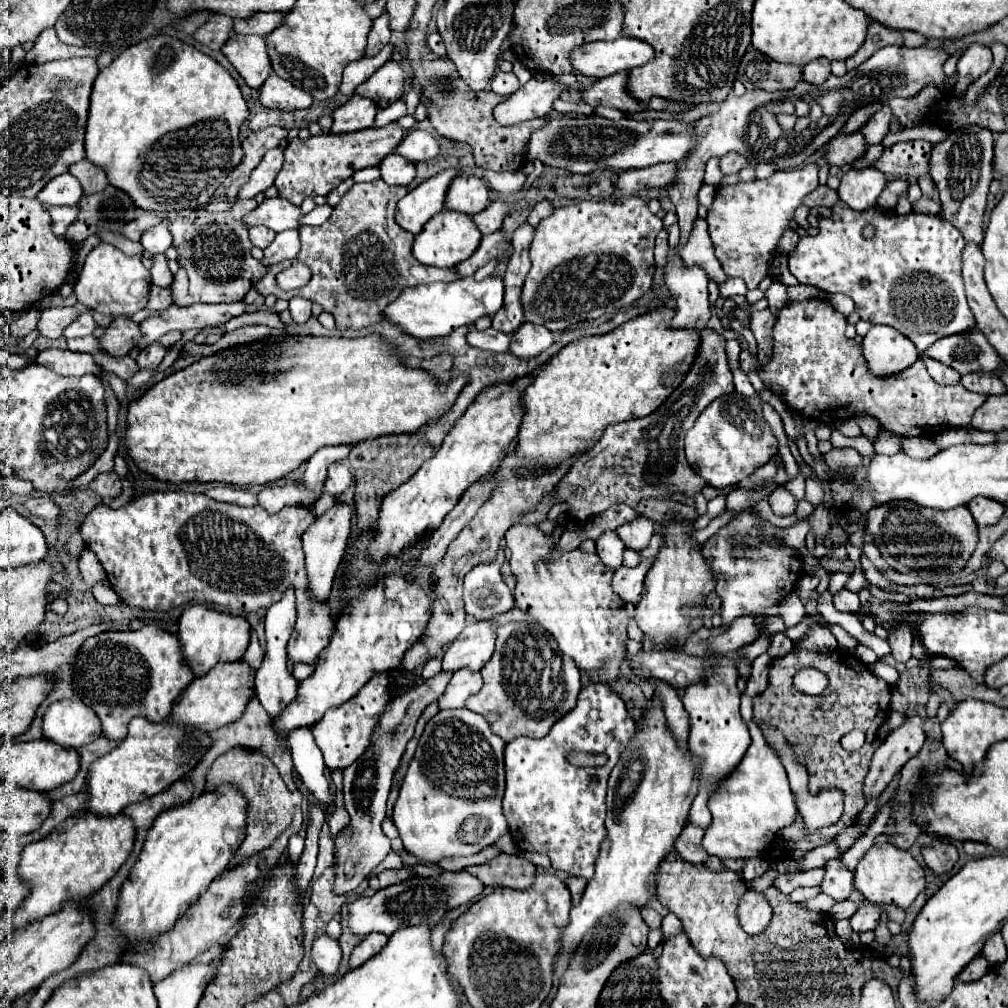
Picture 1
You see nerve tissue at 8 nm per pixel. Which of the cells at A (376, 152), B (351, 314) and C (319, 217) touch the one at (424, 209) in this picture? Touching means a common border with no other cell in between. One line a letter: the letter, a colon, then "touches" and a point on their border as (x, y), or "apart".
A: apart
B: touches (394, 216)
C: apart

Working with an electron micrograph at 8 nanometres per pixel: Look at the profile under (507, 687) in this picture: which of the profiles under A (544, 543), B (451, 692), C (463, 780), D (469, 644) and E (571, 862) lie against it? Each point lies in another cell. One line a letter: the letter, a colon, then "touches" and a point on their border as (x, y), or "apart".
A: touches (557, 645)
B: touches (475, 692)
C: touches (487, 724)
D: touches (493, 648)
E: touches (552, 727)

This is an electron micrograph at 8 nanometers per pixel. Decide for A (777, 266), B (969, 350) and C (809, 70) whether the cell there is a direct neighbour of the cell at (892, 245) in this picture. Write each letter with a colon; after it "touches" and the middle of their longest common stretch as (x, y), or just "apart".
A: touches (790, 270)
B: touches (949, 335)
C: apart

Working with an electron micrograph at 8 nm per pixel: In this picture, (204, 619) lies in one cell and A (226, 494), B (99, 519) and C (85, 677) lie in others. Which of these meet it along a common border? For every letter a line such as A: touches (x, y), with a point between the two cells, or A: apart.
A: apart
B: touches (216, 607)
C: touches (183, 655)

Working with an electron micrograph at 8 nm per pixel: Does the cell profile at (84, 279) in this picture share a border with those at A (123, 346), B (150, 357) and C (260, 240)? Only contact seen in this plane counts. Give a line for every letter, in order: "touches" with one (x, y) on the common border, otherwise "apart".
A: touches (119, 316)
B: apart
C: apart

